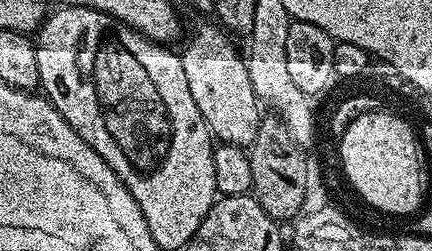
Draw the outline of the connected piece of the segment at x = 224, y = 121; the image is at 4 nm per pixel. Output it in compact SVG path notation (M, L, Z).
M216 22L201 23L194 29L193 36L184 40L185 48L180 48L179 54L183 61L183 73L187 73L187 86L191 89L191 97L195 97L195 105L199 105L199 113L203 113L203 121L207 121L214 140L221 145L248 149L259 133L263 103L251 85L251 76L242 52L240 55L236 45L228 38L232 39Z

